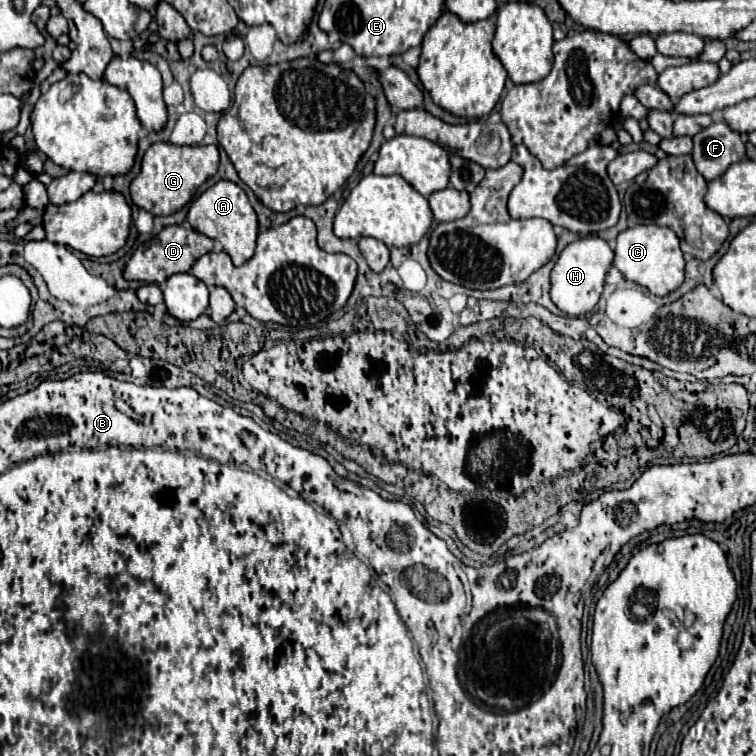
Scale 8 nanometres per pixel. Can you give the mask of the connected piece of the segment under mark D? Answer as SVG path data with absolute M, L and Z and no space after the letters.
M166 226L156 238L152 238L150 242L142 244L130 258L130 262L124 268L124 278L126 280L140 280L140 282L150 282L150 284L162 284L166 282L172 274L178 272L188 272L192 268L192 264L212 252L214 240L196 232L196 230L188 230L182 226Z

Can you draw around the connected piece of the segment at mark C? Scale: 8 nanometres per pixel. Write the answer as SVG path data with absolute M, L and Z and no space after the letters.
M656 224L626 228L616 238L614 254L614 266L622 272L622 276L648 288L654 296L668 296L684 282L684 254L680 250L678 236L670 228Z

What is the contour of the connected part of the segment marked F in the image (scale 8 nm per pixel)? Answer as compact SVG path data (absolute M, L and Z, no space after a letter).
M714 122L694 136L692 158L698 172L710 182L722 176L730 164L746 158L746 144L726 122Z

